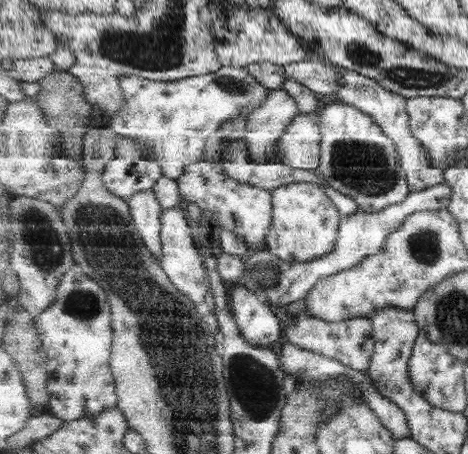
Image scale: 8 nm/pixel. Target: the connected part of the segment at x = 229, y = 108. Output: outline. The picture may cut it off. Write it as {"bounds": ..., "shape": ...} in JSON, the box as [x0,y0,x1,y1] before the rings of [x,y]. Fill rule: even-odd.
{"bounds":[109,66,271,180],"shape":[[[225,66],[211,74],[168,83],[133,74],[122,75],[120,86],[125,95],[124,104],[109,127],[119,137],[153,136],[167,142],[171,140],[167,162],[158,163],[163,167],[164,176],[175,180],[185,176],[186,166],[205,161],[205,146],[211,134],[217,134],[225,123],[237,116],[248,117],[264,103],[271,90],[247,68]]]}

